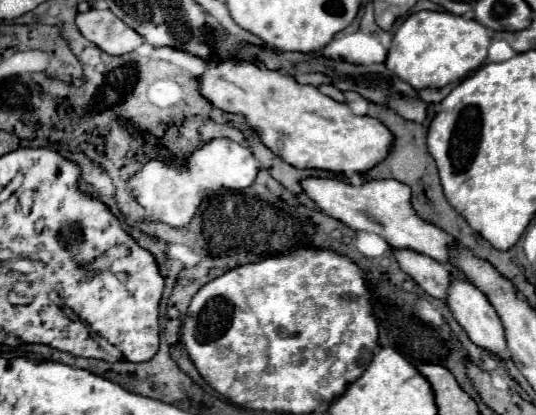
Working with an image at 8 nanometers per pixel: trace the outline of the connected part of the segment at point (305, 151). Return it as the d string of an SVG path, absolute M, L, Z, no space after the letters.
M205 62L207 72L201 76L201 94L217 108L247 118L261 142L301 170L323 170L333 174L367 174L391 150L395 136L383 122L371 116L357 116L349 104L321 94L315 86L301 86L285 74L263 70L253 62Z

